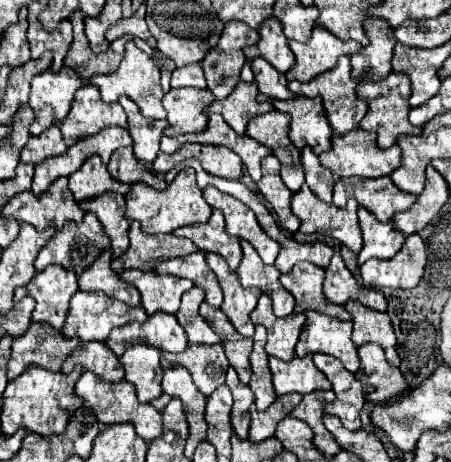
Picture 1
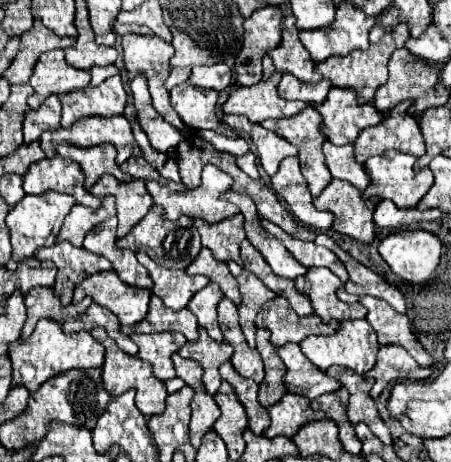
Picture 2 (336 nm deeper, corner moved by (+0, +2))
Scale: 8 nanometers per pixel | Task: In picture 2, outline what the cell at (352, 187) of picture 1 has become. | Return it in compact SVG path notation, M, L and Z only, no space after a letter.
M387 152L385 156L373 156L365 162L367 172L371 176L371 186L363 192L365 198L371 196L379 196L379 198L387 198L393 200L399 208L407 208L407 206L415 206L433 186L433 172L429 168L421 168L421 170L413 170L415 164L415 156L409 154L401 154L401 152Z

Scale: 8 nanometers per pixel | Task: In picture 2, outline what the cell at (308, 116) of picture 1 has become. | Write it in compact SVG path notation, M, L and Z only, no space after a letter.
M331 88L325 102L313 106L323 118L323 132L333 144L353 144L361 130L379 124L383 114L373 104L357 104L353 92Z

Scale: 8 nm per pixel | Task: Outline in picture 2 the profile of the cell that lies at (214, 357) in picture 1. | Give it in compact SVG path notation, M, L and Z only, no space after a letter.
M199 328L199 340L197 342L187 342L179 354L183 358L195 360L203 366L205 374L203 374L203 384L207 388L209 394L215 394L219 384L221 384L221 376L219 376L219 366L227 360L231 360L233 356L233 348L227 342L215 342L209 338L209 334L205 332L205 328Z

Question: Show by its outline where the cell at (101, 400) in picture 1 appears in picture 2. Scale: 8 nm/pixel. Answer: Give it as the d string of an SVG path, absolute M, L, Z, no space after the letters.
M93 328L91 332L103 346L105 346L105 366L103 366L103 382L105 388L109 390L111 396L119 396L129 388L137 390L137 408L145 414L145 416L153 416L153 414L161 414L165 410L165 398L167 398L167 390L165 384L161 380L157 380L153 376L153 370L149 368L149 364L145 364L141 358L137 356L129 356L125 352L121 352L121 348L117 348L117 344L107 336L107 332L103 328Z

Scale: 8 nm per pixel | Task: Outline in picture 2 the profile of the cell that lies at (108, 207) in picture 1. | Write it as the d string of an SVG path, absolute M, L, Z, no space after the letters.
M105 174L93 184L91 194L95 196L115 196L117 198L117 238L123 238L153 206L153 200L145 188L143 180L131 180L131 182L119 182L117 178Z

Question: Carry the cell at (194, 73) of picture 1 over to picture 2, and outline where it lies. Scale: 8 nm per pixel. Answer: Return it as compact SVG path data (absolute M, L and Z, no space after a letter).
M227 64L197 66L197 68L193 68L189 82L197 88L211 88L211 90L221 92L233 82L233 70Z

